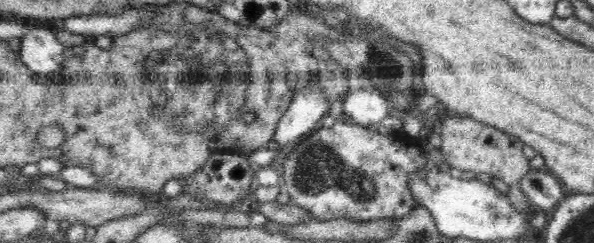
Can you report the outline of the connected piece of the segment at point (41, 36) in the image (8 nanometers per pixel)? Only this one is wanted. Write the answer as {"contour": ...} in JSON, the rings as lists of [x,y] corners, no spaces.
{"contour":[[[31,24],[19,40],[20,59],[35,74],[54,72],[63,63],[66,48],[51,30]]]}

